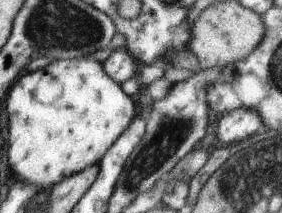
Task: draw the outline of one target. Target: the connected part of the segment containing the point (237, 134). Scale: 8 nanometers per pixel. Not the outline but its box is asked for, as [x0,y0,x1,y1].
[217,108,262,145]

